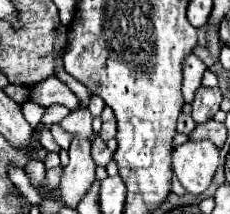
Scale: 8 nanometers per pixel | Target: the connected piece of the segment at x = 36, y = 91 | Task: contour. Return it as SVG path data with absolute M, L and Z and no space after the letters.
M49 77L49 79L41 81L39 85L35 85L31 89L29 99L37 101L45 107L53 105L53 103L61 103L61 105L67 105L69 109L75 109L75 105L77 105L77 97L57 77Z

